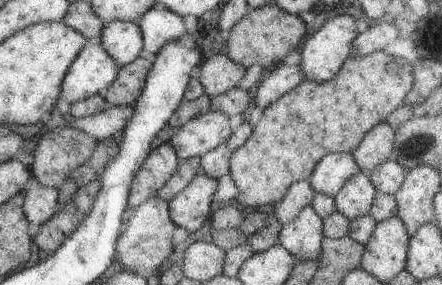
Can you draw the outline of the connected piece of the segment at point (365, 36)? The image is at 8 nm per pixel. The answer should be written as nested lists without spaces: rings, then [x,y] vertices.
[[[391,23],[373,24],[359,32],[351,42],[350,57],[361,57],[382,49],[399,37],[398,30]]]

